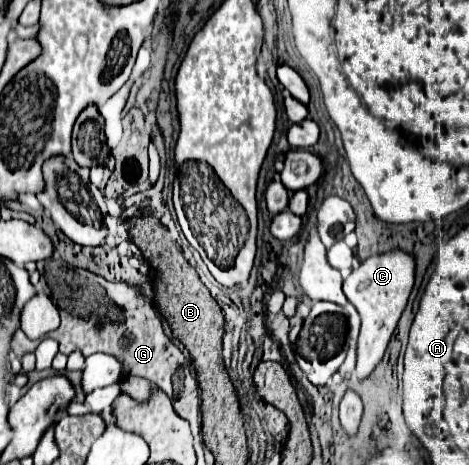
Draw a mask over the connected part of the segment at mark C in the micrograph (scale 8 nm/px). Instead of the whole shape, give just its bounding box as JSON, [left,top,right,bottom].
[343,249,415,379]

